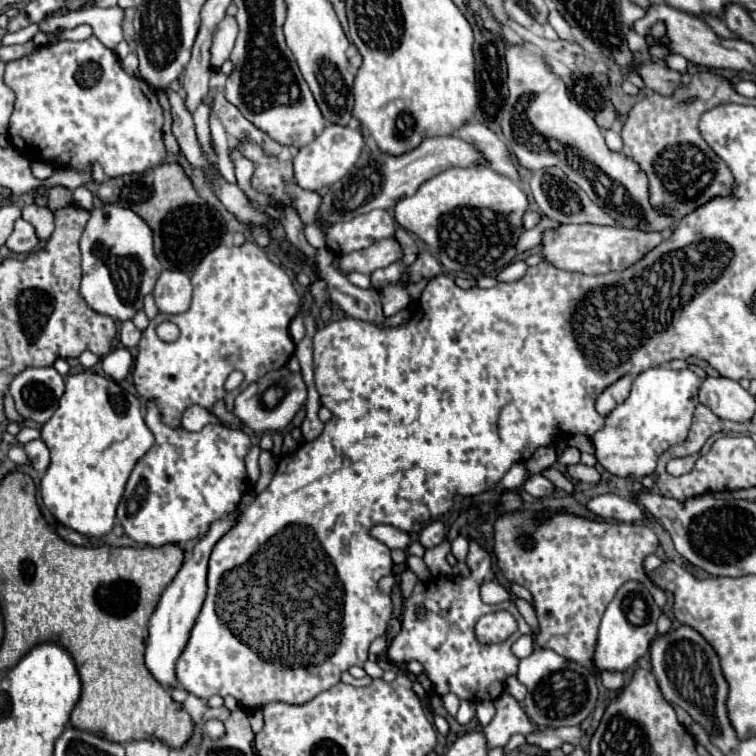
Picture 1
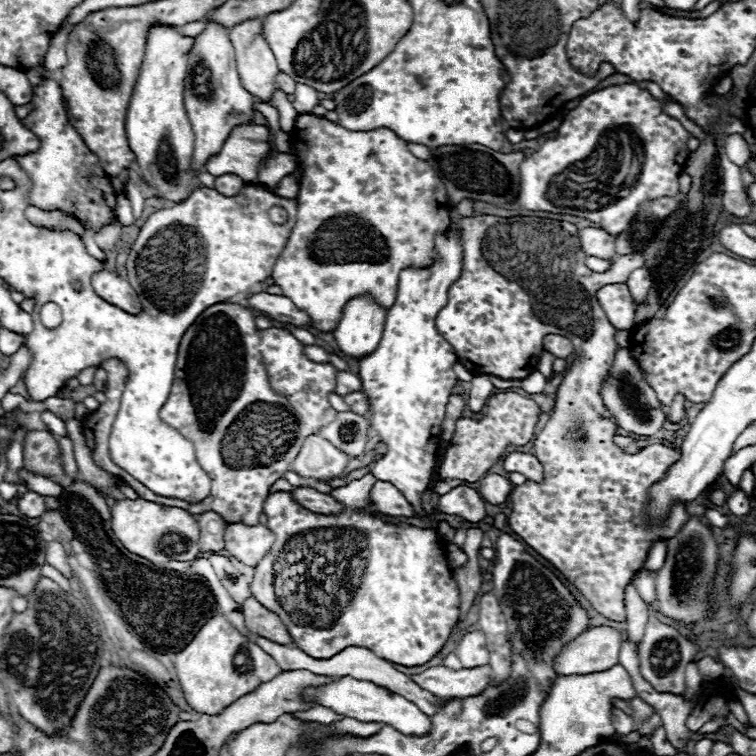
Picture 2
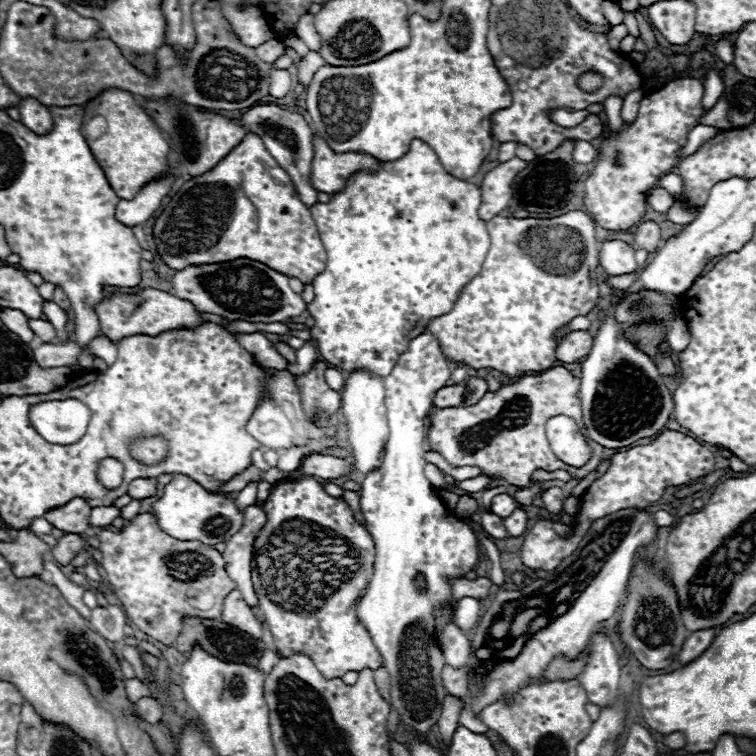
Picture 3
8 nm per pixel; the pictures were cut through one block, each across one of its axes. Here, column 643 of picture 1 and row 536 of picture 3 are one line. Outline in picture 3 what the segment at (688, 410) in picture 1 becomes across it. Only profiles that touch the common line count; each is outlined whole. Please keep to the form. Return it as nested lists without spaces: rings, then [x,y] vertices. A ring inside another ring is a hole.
[[[430,332],[416,336],[410,342],[408,352],[400,356],[394,370],[384,378],[386,388],[386,408],[388,408],[388,428],[390,436],[384,446],[382,466],[368,472],[362,478],[360,490],[360,508],[366,520],[366,530],[372,534],[376,544],[376,560],[374,560],[374,574],[368,582],[366,594],[356,604],[356,612],[364,628],[370,632],[374,646],[384,656],[384,668],[390,672],[390,698],[394,708],[398,710],[400,722],[426,734],[430,726],[434,726],[442,712],[442,702],[446,698],[446,690],[440,680],[440,668],[444,666],[442,650],[434,642],[434,616],[432,606],[444,604],[452,596],[452,588],[444,582],[444,576],[464,576],[468,574],[474,564],[478,562],[480,548],[474,530],[460,520],[458,516],[450,514],[444,506],[438,490],[426,480],[424,476],[424,438],[426,438],[426,416],[434,404],[434,396],[440,388],[448,386],[452,370],[442,354],[442,346],[438,338]]]

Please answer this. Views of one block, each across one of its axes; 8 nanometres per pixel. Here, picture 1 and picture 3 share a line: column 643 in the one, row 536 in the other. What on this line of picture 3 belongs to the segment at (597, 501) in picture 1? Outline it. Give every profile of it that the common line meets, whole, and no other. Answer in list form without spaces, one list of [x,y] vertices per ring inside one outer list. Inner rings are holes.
[[[516,508],[510,516],[504,518],[504,528],[506,528],[510,538],[522,536],[526,532],[526,524],[528,524],[528,518],[526,518],[526,512],[522,508]]]

